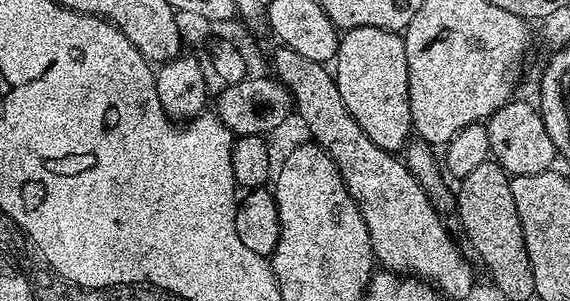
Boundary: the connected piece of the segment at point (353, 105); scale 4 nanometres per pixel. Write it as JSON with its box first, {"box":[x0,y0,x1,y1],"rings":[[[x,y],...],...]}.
{"box":[333,26,413,153],"rings":[[[373,26],[346,29],[340,35],[339,49],[335,51],[333,75],[337,90],[341,90],[341,98],[349,114],[353,114],[357,126],[361,126],[367,137],[381,146],[381,150],[398,153],[398,148],[400,151],[408,143],[413,132],[404,37],[400,33]]]}

